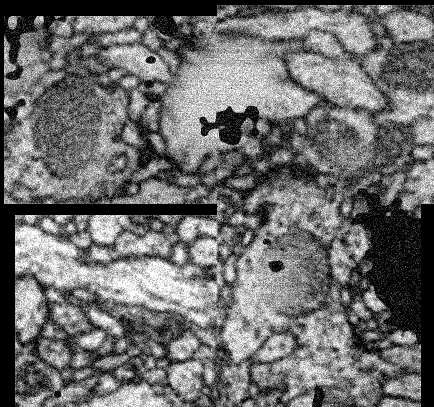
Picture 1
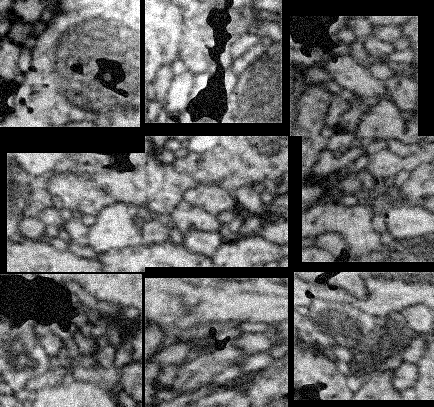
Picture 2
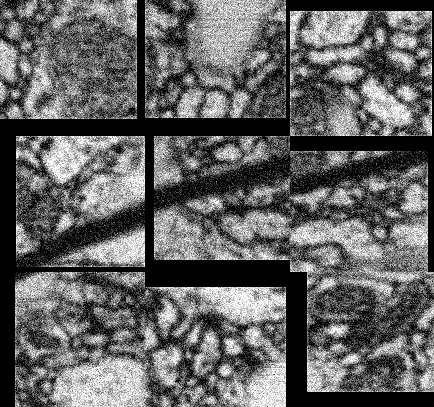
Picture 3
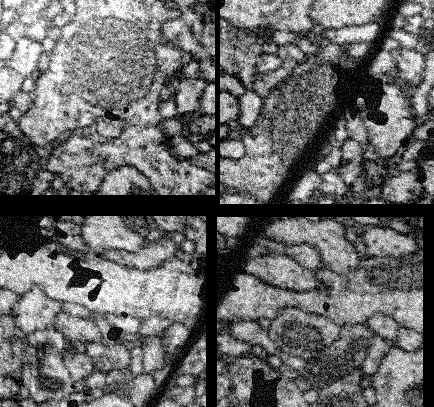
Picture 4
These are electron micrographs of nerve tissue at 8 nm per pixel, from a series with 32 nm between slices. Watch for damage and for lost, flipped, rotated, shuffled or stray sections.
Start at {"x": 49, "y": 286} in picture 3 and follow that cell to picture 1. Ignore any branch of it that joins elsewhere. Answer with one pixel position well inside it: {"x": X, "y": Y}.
{"x": 28, "y": 307}

